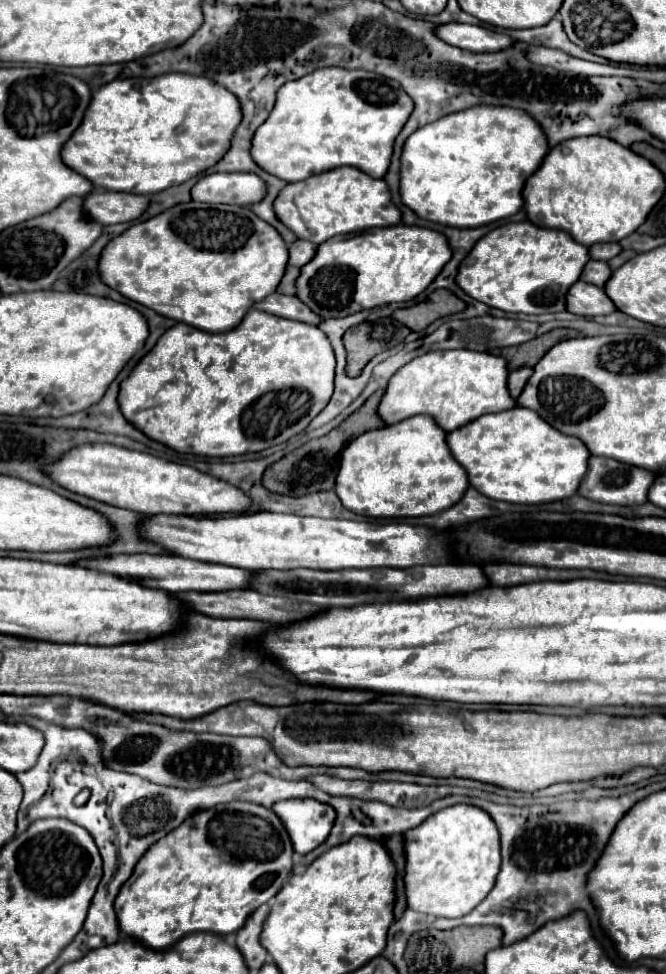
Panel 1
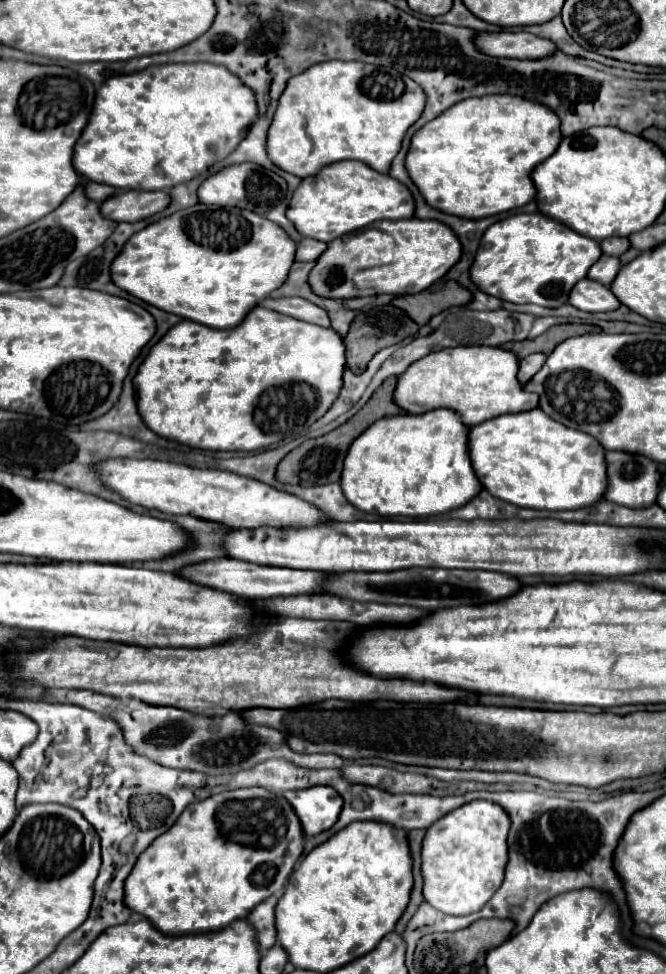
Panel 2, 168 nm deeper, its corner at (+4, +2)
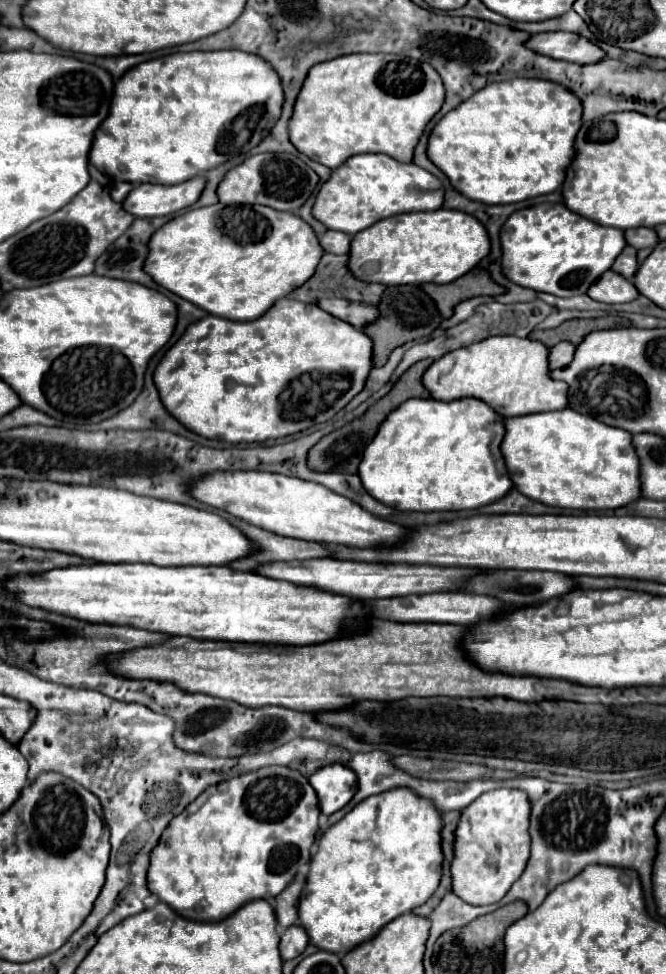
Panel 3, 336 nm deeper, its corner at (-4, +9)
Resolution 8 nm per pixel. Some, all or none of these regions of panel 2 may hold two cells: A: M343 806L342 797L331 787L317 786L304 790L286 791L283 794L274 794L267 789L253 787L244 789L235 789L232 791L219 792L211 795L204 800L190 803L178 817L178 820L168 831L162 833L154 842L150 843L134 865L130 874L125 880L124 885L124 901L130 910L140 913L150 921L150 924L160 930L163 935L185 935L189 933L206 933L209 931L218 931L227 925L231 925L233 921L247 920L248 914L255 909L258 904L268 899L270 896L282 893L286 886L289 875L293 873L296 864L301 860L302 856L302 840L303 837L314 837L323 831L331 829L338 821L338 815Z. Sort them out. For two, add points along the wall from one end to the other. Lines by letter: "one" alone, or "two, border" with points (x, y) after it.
A: two, border (283, 794), (282, 797), (290, 805), (301, 825), (303, 836)

